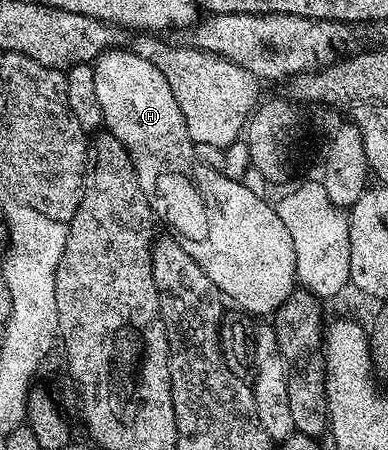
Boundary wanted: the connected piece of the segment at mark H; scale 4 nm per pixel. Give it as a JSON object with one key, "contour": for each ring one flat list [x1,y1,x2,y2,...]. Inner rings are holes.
{"contour":[[111,48,103,53,99,59,95,60,93,65,95,76,96,95,98,97,99,105,102,110,102,125,114,134,119,142,123,143,127,150,133,167,135,168,136,178,139,179,139,186,143,189,143,194,147,197,147,202,154,210,156,215,163,216,164,220,174,229,171,229,181,241,181,245,191,258,195,259,197,265,203,270,205,274,214,282,217,289,222,295,229,299,231,298,242,311,253,314,272,315,277,311,277,308,286,301,286,298,295,290,297,284,297,259,295,258,295,247,293,245,292,237,278,216,276,207,268,199,255,194,250,191,245,185,244,181,231,179,224,172,213,170,213,168,206,166,195,156,195,143,190,138,190,132,187,130,186,119,183,118,183,112,179,108,179,104,175,99,175,94,171,91,171,86,167,83,167,78,164,77,163,72,159,70,154,63,147,62,145,58,132,52,127,48]]}

